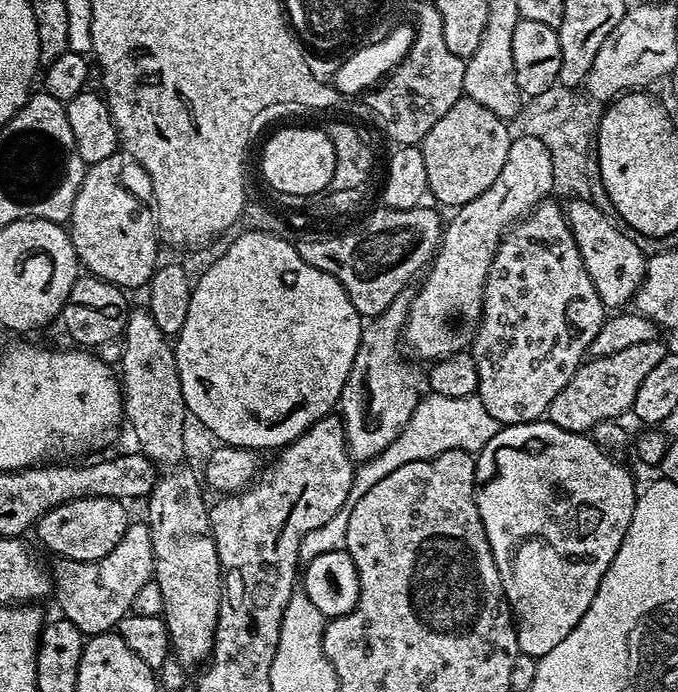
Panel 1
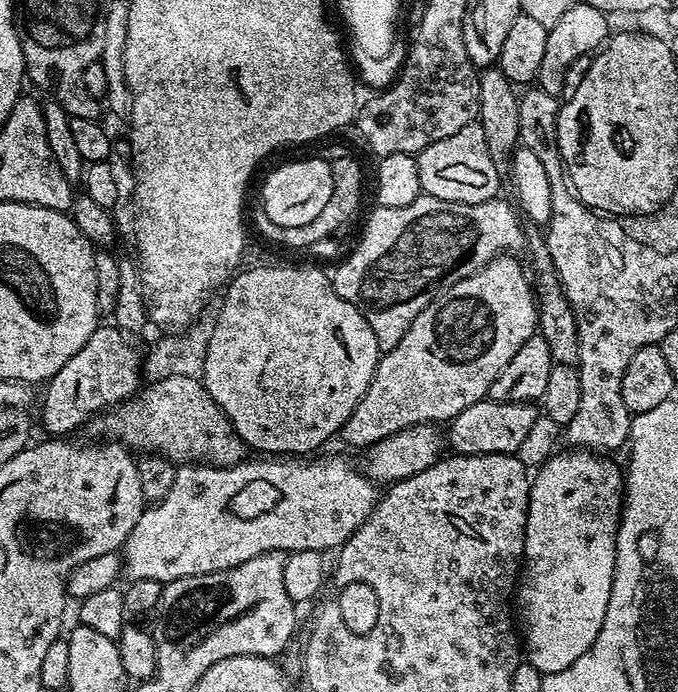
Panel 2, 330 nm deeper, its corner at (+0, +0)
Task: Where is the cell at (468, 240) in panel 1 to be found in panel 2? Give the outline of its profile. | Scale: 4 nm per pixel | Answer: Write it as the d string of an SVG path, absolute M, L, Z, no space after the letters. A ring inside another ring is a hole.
M512 254L495 256L474 274L445 288L430 306L426 306L426 310L422 310L422 314L418 314L418 318L414 318L414 322L410 322L410 330L402 334L402 342L398 342L394 350L381 355L366 394L358 406L354 406L354 414L350 414L340 427L339 439L344 439L352 448L367 450L374 442L382 442L382 438L415 424L439 425L440 420L451 422L466 410L466 406L474 406L474 402L488 396L494 378L502 374L502 366L518 354L522 342L538 332L534 288L526 268L524 273L523 266L516 259Z

